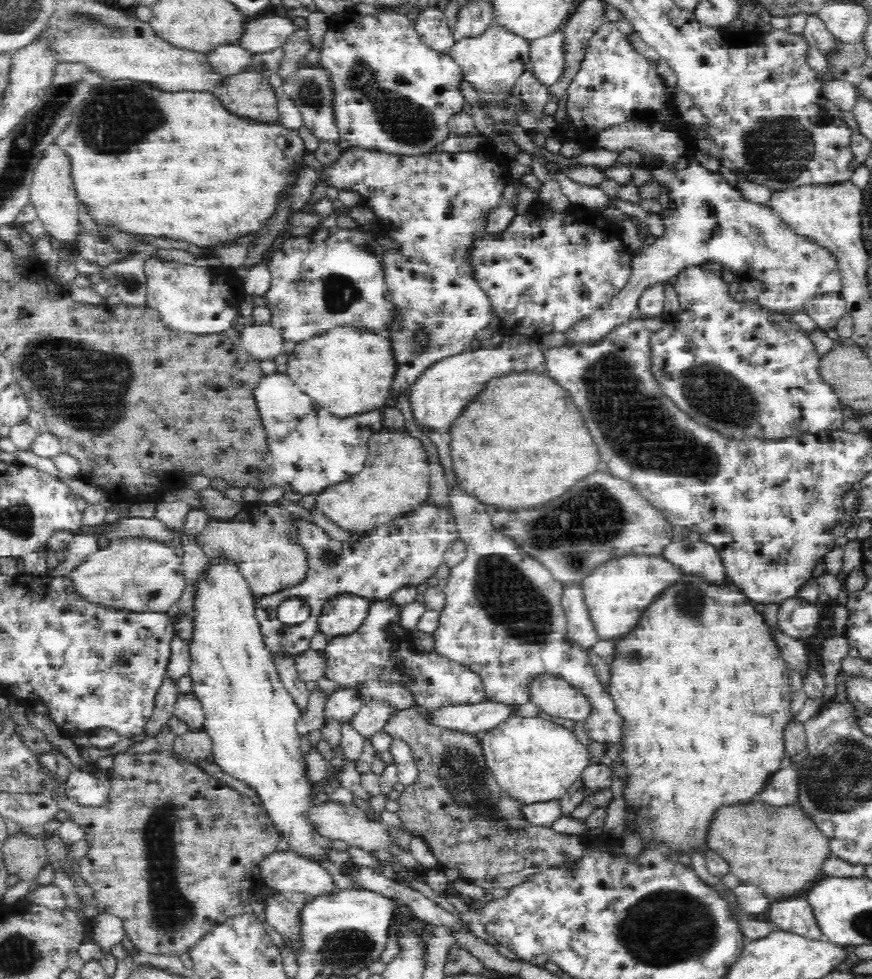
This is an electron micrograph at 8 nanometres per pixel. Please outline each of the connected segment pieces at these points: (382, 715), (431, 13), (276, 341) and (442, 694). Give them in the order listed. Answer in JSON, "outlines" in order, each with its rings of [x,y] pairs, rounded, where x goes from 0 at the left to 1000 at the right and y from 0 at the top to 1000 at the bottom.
{"outlines":[[[[445,715],[417,716],[408,731],[403,733],[404,743],[413,748],[415,753],[427,753],[431,748],[442,745],[454,726]]],[[[501,6],[484,8],[474,26],[482,40],[505,53],[514,53],[523,42],[511,23],[509,11]]],[[[310,330],[281,333],[274,339],[276,352],[295,369],[314,368],[323,358],[325,341]]],[[[447,612],[429,614],[424,628],[417,632],[417,635],[411,640],[408,646],[376,652],[375,660],[368,665],[368,670],[374,678],[373,691],[392,700],[392,702],[412,704],[412,699],[421,694],[437,694],[444,697],[456,696],[456,698],[460,698],[460,700],[467,702],[472,707],[482,723],[547,719],[556,716],[552,694],[544,686],[537,685],[537,682],[515,674],[511,670],[505,670],[505,668],[497,665],[479,667],[471,660],[470,645],[459,639],[459,634],[456,634],[456,618],[450,616]]]]}

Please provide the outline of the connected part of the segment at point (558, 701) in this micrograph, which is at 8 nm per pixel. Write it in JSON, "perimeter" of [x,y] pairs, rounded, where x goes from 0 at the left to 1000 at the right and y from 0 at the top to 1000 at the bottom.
{"perimeter":[[[619,689],[610,699],[608,717],[631,732],[656,735],[659,739],[671,739],[681,726],[678,713],[651,697],[628,689]]]}

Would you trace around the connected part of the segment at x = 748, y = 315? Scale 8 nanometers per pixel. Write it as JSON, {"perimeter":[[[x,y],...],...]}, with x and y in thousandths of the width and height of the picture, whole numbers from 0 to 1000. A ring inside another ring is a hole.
{"perimeter":[[[806,271],[780,277],[772,290],[779,301],[775,321],[761,326],[761,334],[747,339],[745,381],[761,402],[796,432],[819,437],[830,445],[917,445],[917,441],[961,439],[966,437],[967,415],[956,399],[943,390],[938,381],[942,363],[911,327],[908,319],[888,319],[869,307],[846,308],[837,301],[826,279]]]}

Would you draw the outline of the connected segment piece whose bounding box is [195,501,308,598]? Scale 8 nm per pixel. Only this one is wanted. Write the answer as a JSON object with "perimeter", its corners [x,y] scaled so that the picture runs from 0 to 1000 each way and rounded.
{"perimeter":[[[279,513],[278,521],[261,531],[239,528],[234,541],[224,547],[236,569],[260,564],[288,598],[296,611],[342,597],[351,588],[353,575],[345,560],[330,552],[330,531],[335,524],[318,515]]]}

